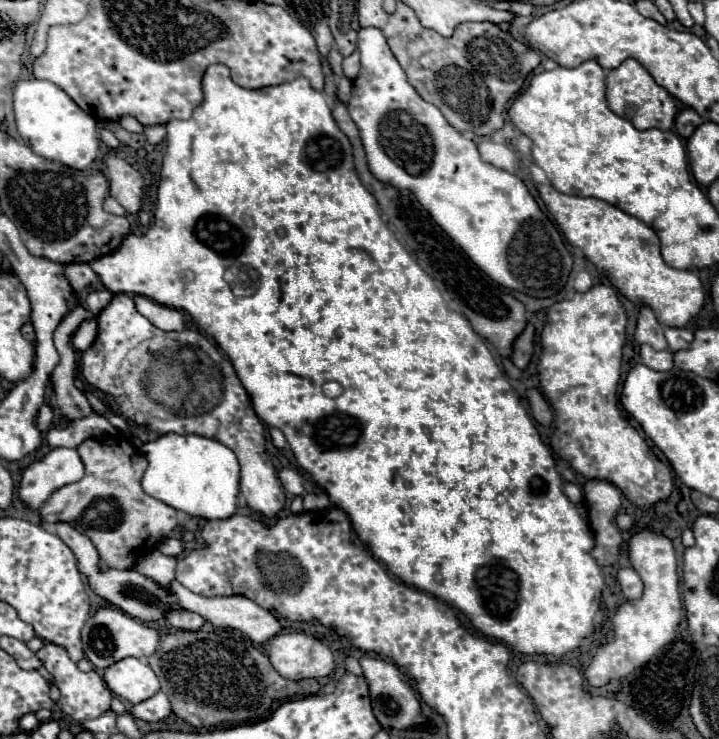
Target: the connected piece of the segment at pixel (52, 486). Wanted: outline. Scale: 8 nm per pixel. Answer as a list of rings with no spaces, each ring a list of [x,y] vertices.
[[[54,448],[42,460],[34,462],[22,474],[18,496],[30,508],[40,508],[52,492],[78,482],[84,476],[84,464],[76,450]]]

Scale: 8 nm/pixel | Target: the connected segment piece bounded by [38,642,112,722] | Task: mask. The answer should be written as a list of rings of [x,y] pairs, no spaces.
[[[46,642],[44,648],[38,652],[38,658],[44,662],[44,668],[54,676],[54,682],[60,690],[60,710],[70,716],[72,720],[80,722],[80,720],[88,720],[88,718],[98,718],[100,714],[104,714],[106,710],[110,710],[110,702],[112,702],[112,692],[108,690],[106,682],[102,680],[102,676],[98,672],[82,672],[76,662],[70,660],[66,648],[58,646],[58,644],[50,644]]]

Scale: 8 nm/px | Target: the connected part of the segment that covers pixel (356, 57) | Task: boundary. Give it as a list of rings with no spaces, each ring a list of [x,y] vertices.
[[[354,50],[350,56],[346,56],[342,60],[342,70],[344,70],[344,76],[348,80],[354,80],[358,76],[358,70],[360,70],[360,54],[358,54],[358,50]]]

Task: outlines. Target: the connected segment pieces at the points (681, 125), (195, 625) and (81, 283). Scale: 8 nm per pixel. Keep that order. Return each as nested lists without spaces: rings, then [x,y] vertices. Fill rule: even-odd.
[[[684,108],[678,116],[676,116],[676,132],[682,138],[690,138],[694,134],[694,128],[698,128],[698,124],[702,124],[702,116],[698,112],[694,112],[692,108]]]
[[[172,610],[172,612],[166,612],[164,616],[166,624],[172,626],[172,628],[178,628],[178,630],[190,630],[190,632],[196,632],[204,626],[204,618],[194,614],[194,612],[186,612],[186,610]]]
[[[68,264],[64,274],[74,288],[86,288],[96,278],[96,272],[88,264]]]

